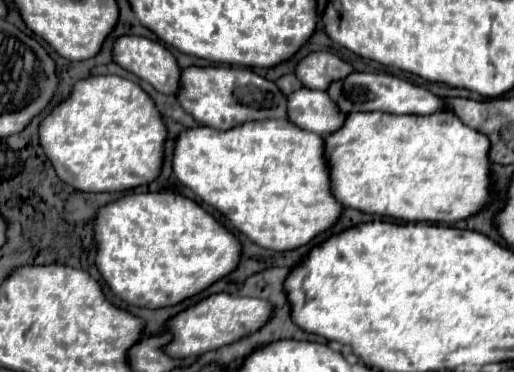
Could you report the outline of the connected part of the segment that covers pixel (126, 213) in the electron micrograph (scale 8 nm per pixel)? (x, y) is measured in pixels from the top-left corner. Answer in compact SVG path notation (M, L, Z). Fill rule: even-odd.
M139 193L139 195L127 195L119 201L113 201L113 205L107 205L105 209L101 209L101 217L97 217L97 257L95 263L99 267L99 271L103 273L107 285L111 287L111 291L121 297L125 303L129 305L137 305L137 307L149 307L149 309L157 309L157 307L173 307L183 303L185 299L191 299L199 293L203 293L205 289L209 289L215 281L227 277L229 273L233 273L241 261L241 241L237 239L235 233L231 233L223 223L219 223L211 213L207 213L199 203L195 203L189 197L183 197L179 193Z

